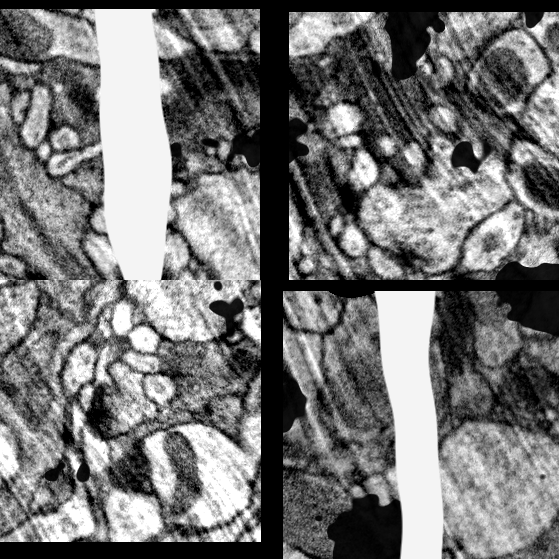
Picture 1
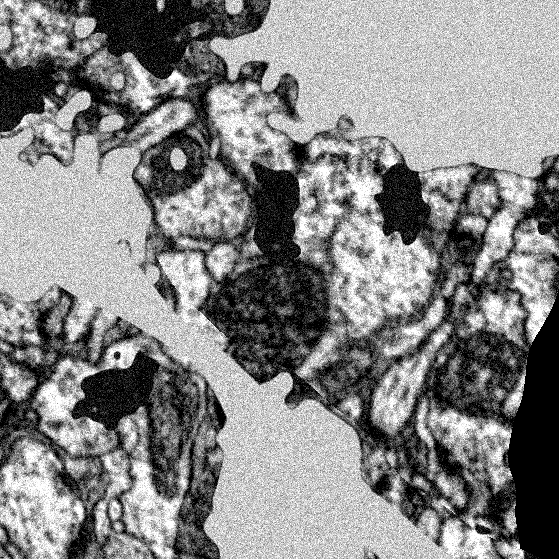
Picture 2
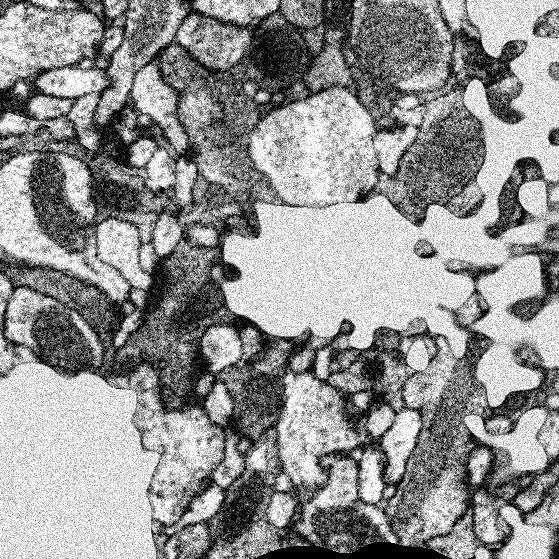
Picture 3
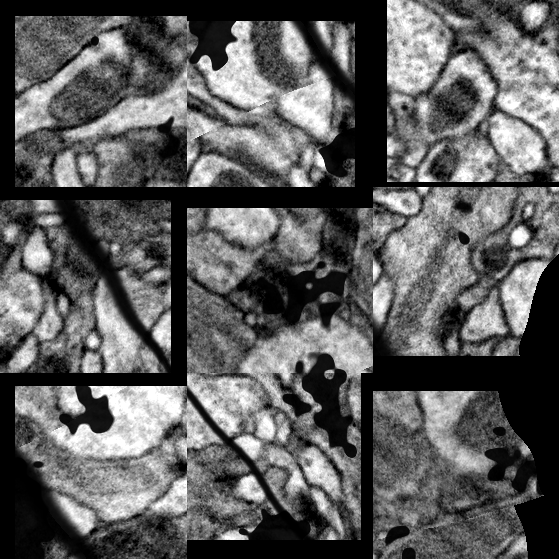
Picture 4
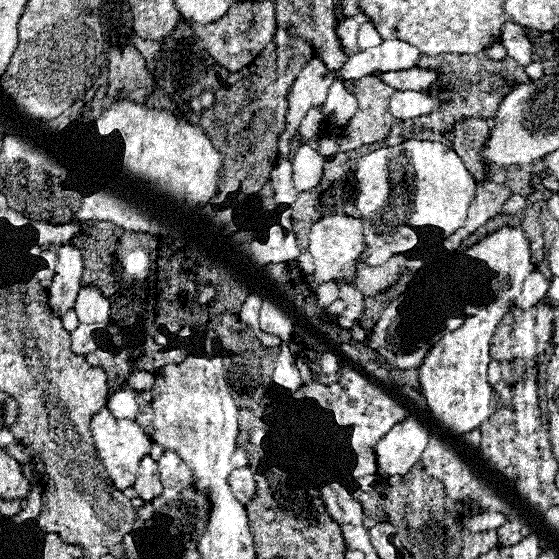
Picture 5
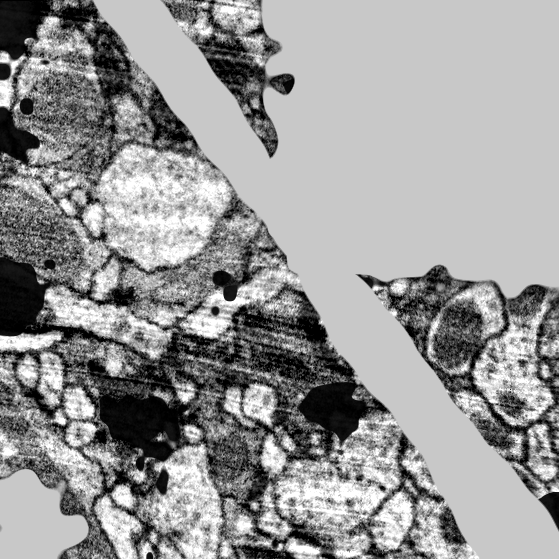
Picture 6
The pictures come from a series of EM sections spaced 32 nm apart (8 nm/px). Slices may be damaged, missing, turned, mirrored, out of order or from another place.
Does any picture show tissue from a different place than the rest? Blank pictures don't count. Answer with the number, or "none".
2

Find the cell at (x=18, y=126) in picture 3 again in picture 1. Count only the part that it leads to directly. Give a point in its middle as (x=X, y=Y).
(x=158, y=389)

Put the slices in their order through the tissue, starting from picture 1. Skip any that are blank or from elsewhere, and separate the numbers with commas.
1, 4, 5, 6, 3

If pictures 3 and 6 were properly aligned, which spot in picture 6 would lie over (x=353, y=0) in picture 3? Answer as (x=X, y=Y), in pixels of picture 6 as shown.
(x=95, y=64)

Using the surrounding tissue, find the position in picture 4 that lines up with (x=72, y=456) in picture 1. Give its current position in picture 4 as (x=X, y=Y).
(x=342, y=39)

